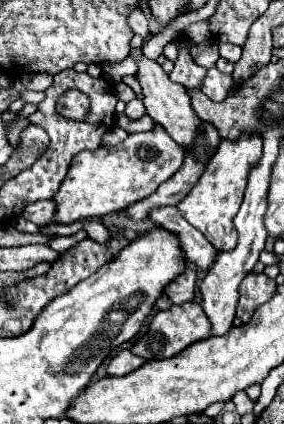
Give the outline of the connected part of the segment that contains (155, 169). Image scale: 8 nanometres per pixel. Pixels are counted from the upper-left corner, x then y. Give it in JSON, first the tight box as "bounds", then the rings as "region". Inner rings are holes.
{"bounds":[53,124,185,224],"region":[[[159,124],[151,132],[129,134],[121,146],[99,146],[93,152],[79,152],[61,182],[57,196],[53,196],[57,204],[53,224],[73,224],[83,218],[99,218],[151,196],[159,184],[169,180],[181,168],[183,158],[185,150],[179,148]]]}

